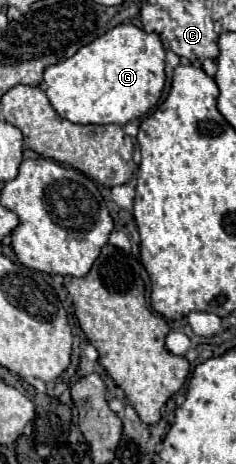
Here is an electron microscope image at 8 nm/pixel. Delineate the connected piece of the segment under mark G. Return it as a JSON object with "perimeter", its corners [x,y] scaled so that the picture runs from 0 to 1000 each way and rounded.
{"perimeter":[[[513,50],[479,63],[462,63],[445,75],[428,75],[403,88],[386,88],[377,97],[343,101],[309,123],[275,127],[258,136],[208,140],[191,149],[191,166],[174,179],[225,235],[267,256],[284,256],[301,265],[335,265],[335,269],[377,269],[377,265],[530,269],[555,256],[589,256],[665,226],[665,218],[682,213],[682,200],[691,200],[691,183],[699,183],[699,106],[691,106],[674,80],[657,80],[657,71],[623,71],[555,50]]]}

